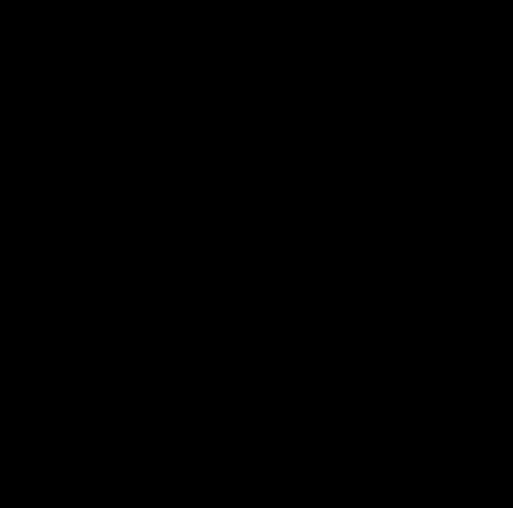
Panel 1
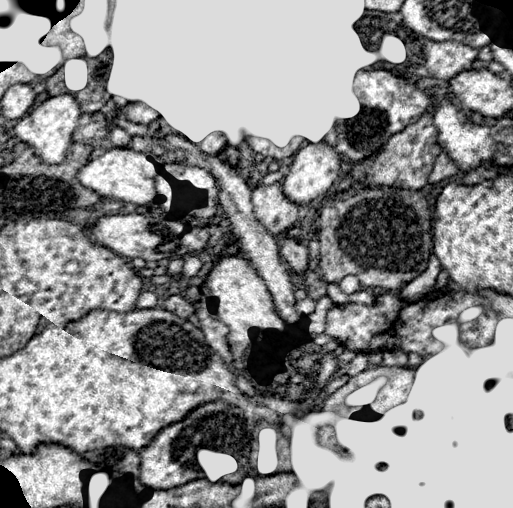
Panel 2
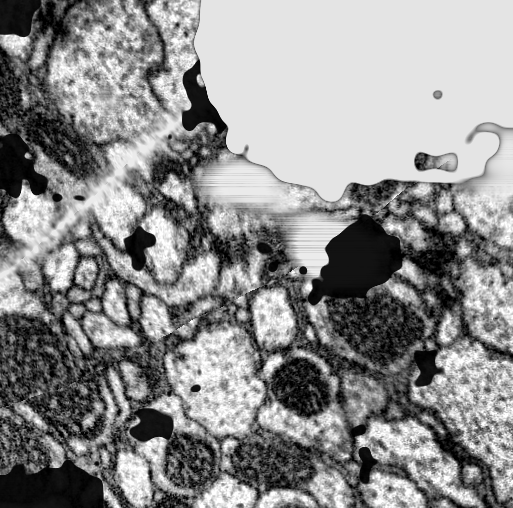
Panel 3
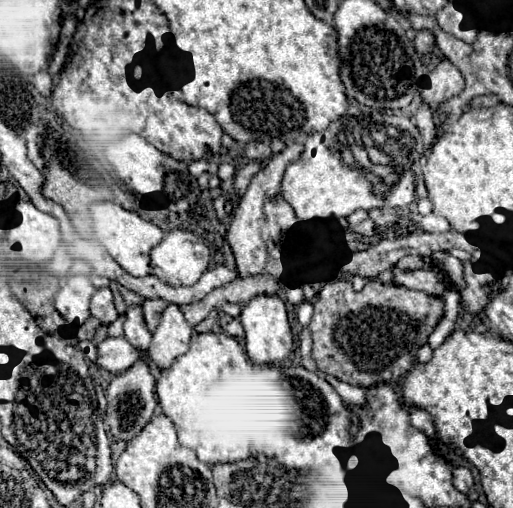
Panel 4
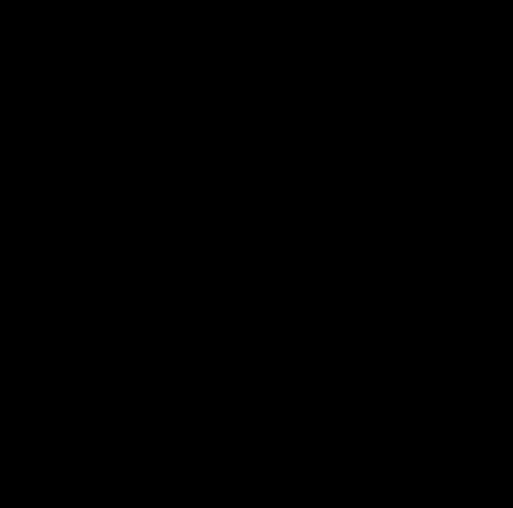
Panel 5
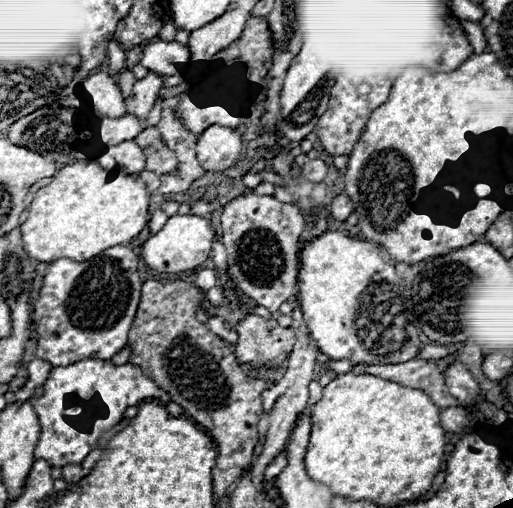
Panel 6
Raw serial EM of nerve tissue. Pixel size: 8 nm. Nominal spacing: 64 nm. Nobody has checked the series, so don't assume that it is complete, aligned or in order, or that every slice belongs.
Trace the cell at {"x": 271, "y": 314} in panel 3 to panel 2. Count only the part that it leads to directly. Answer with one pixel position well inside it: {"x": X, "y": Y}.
{"x": 313, "y": 169}

